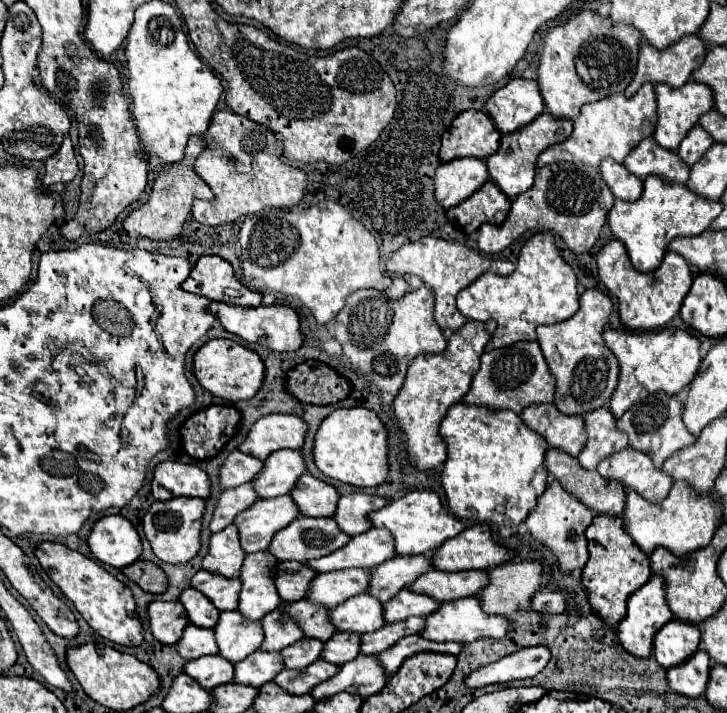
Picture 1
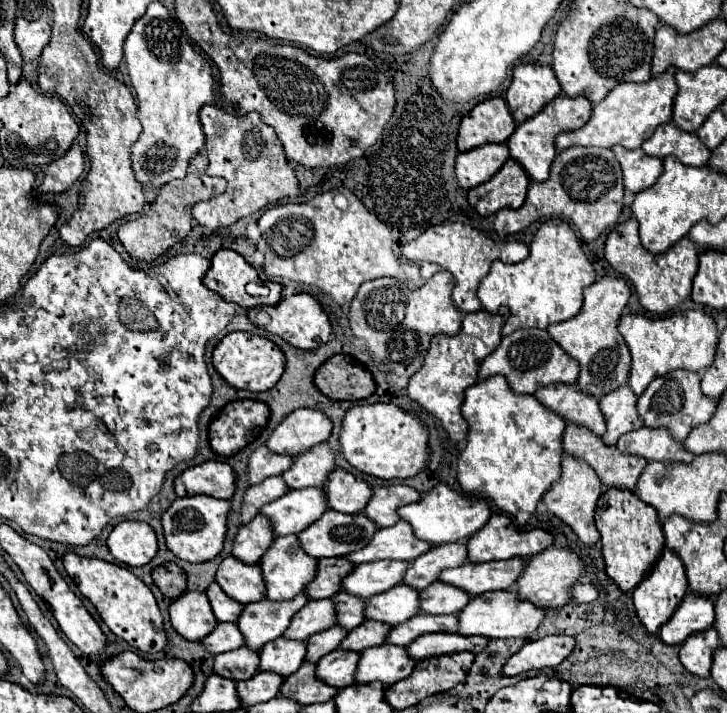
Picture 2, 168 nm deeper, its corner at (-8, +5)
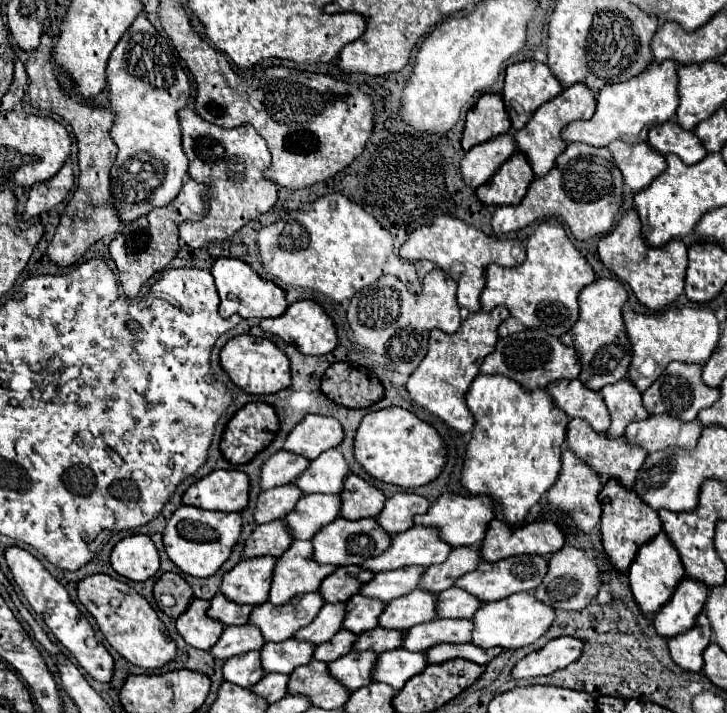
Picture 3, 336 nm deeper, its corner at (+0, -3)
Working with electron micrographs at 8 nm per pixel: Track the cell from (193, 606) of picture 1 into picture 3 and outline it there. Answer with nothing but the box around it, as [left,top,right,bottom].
[207,593,251,625]

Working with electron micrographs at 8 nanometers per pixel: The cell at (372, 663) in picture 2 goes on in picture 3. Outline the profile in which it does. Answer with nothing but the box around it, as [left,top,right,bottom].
[371,649,427,689]

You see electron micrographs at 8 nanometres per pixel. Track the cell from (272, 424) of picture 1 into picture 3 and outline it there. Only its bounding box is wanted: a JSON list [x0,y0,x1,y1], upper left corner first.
[283,415,343,461]

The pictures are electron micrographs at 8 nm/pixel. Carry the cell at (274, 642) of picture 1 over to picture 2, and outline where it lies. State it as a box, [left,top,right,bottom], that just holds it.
[285,599,335,641]

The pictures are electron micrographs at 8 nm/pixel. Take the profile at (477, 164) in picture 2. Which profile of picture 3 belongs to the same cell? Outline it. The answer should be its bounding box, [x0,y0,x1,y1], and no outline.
[461,133,515,189]

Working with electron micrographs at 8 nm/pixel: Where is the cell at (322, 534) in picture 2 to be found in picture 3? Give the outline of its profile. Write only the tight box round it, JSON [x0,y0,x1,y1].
[313,517,391,565]

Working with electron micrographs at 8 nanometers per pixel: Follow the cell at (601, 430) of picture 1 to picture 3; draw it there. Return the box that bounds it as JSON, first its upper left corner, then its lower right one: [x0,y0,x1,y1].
[601,379,647,439]

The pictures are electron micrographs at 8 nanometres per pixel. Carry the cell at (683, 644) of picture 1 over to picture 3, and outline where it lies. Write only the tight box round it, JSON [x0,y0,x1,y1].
[653,577,707,639]

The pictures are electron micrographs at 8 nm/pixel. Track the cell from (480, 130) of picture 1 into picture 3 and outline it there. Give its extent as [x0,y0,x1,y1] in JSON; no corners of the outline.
[461,93,511,151]

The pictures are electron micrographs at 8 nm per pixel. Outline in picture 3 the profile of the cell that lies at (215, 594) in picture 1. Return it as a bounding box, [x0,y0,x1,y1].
[219,557,275,605]

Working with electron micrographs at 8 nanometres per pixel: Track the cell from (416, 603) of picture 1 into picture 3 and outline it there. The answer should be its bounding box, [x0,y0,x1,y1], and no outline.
[437,589,481,619]

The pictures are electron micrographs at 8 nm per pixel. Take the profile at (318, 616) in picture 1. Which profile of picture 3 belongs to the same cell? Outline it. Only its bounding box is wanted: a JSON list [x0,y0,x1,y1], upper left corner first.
[343,595,385,635]

